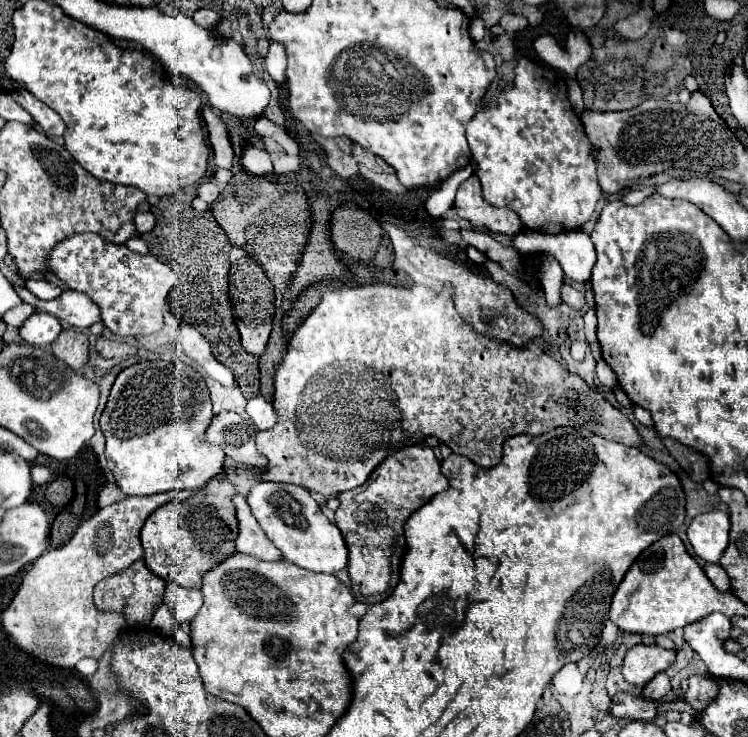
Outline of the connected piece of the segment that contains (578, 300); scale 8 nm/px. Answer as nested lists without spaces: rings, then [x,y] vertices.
[[[562,286],[562,300],[568,306],[586,306],[586,296],[584,292],[572,288],[572,286]]]

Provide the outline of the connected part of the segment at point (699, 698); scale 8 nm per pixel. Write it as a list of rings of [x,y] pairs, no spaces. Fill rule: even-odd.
[[[692,676],[688,680],[688,692],[684,696],[684,700],[696,710],[702,712],[708,704],[712,704],[712,700],[716,700],[720,692],[720,684],[714,678],[706,678],[706,676]]]

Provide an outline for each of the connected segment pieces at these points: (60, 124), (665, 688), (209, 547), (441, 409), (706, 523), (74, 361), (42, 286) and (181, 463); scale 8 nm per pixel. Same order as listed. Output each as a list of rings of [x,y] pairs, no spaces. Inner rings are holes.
[[[16,90],[10,94],[28,114],[32,114],[34,122],[44,130],[44,134],[56,138],[62,136],[66,126],[64,120],[58,116],[58,112],[54,112],[50,106],[46,106],[42,100],[38,100],[36,96],[32,96],[28,90]]]
[[[662,672],[662,674],[658,674],[654,680],[650,680],[650,684],[644,686],[642,694],[648,696],[650,700],[658,702],[658,700],[662,700],[670,690],[672,690],[672,686],[670,686],[670,678]]]
[[[214,478],[206,488],[210,488],[208,494],[214,496],[214,516],[208,506],[192,510],[188,504],[172,500],[154,510],[142,526],[140,538],[144,546],[144,562],[166,582],[176,582],[186,588],[200,588],[202,576],[236,552],[234,538],[238,534],[238,522],[234,516],[234,504],[230,502],[230,496],[236,492],[234,484],[230,480]]]
[[[372,284],[372,286],[356,286],[356,288],[342,288],[334,292],[326,292],[320,300],[320,304],[306,316],[306,320],[294,330],[294,334],[288,340],[286,354],[282,362],[276,368],[274,376],[274,412],[278,416],[278,422],[274,428],[266,432],[256,434],[256,448],[258,452],[264,452],[268,456],[268,468],[258,476],[260,480],[270,482],[288,482],[302,486],[310,492],[318,492],[322,496],[338,496],[340,492],[354,490],[366,482],[366,478],[372,474],[372,470],[386,460],[390,454],[412,444],[422,442],[428,436],[436,436],[440,442],[448,444],[454,454],[466,456],[470,462],[482,466],[482,468],[494,468],[502,460],[502,444],[514,436],[514,434],[544,434],[558,426],[586,426],[588,430],[596,432],[598,436],[614,442],[622,442],[626,446],[640,446],[642,440],[632,426],[632,422],[614,408],[600,392],[594,392],[578,374],[568,372],[558,360],[548,356],[542,346],[538,344],[526,344],[522,348],[504,344],[500,340],[492,340],[490,336],[478,334],[458,312],[452,300],[452,284],[446,284],[444,290],[436,292],[434,288],[416,284],[410,288],[392,286],[392,284]]]
[[[714,510],[708,514],[698,514],[688,526],[688,540],[698,558],[704,562],[718,562],[728,546],[730,516],[726,512]]]
[[[74,328],[62,330],[56,344],[52,344],[52,352],[56,358],[64,360],[70,368],[82,370],[84,364],[88,362],[88,352],[90,352],[88,336]]]
[[[26,280],[26,288],[40,300],[52,300],[60,296],[60,288],[48,280]]]
[[[146,360],[124,368],[116,376],[100,416],[100,428],[106,436],[106,462],[120,490],[128,496],[150,496],[204,486],[224,466],[222,448],[204,440],[210,422],[210,394],[194,368],[164,360]]]

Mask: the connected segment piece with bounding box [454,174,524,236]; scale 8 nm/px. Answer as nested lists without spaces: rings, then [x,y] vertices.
[[[476,174],[460,184],[454,208],[460,218],[468,220],[476,228],[486,228],[492,234],[516,236],[524,230],[524,224],[520,224],[520,218],[516,218],[510,208],[496,208],[484,200],[482,184]]]

